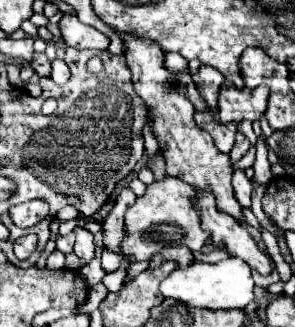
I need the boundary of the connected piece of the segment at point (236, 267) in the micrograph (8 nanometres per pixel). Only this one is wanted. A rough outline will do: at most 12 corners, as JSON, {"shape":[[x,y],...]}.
{"shape":[[193,260],[159,286],[193,308],[245,308],[253,300],[243,260]]}

